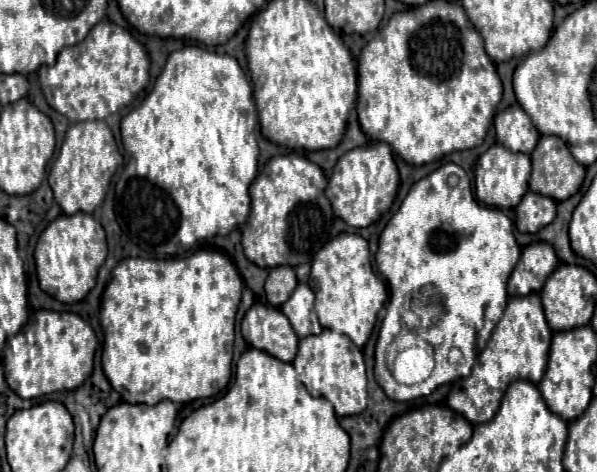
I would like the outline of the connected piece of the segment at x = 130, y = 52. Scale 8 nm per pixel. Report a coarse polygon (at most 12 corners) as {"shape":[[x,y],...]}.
{"shape":[[100,21],[38,79],[76,123],[106,119],[148,85],[146,49]]}

